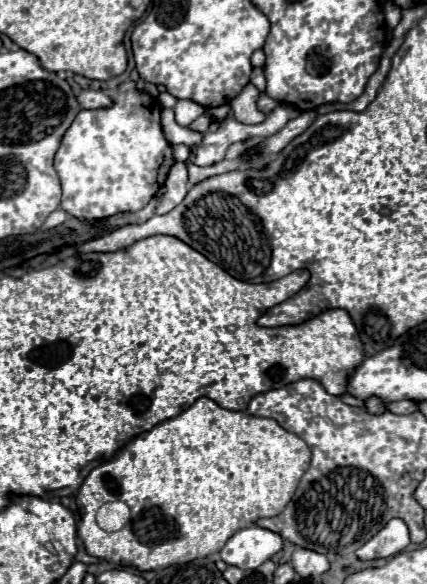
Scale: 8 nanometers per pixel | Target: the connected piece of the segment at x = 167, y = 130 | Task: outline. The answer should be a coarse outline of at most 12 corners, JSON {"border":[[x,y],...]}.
{"border":[[162,109],[162,129],[172,145],[198,145],[202,133],[174,121],[172,109]]}

